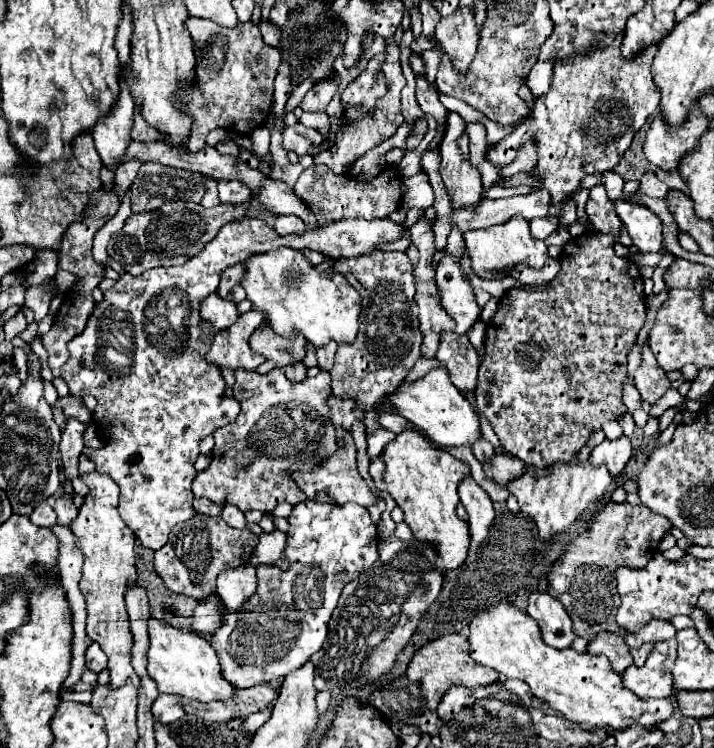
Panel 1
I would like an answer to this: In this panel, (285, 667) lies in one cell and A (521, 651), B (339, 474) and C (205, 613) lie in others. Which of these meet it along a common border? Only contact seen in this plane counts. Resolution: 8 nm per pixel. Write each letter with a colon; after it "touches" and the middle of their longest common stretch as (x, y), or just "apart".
A: apart
B: touches (352, 502)
C: touches (219, 624)

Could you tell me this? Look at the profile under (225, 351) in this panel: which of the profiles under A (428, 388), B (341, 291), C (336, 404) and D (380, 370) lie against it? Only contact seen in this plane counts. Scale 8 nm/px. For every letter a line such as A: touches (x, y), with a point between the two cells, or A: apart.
A: apart
B: touches (261, 311)
C: apart
D: apart

